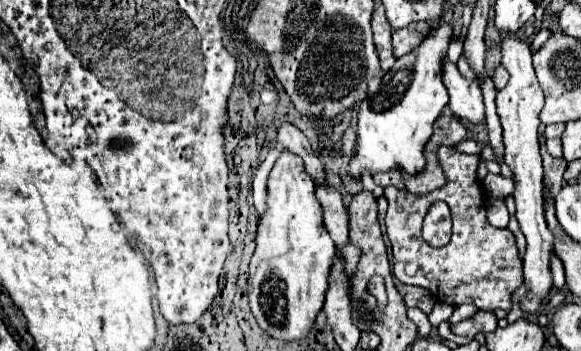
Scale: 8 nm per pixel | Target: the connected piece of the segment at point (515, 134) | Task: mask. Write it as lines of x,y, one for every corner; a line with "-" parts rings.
504,37
502,41
502,65
508,69
510,73
510,81
508,85
498,91
496,95
496,107
498,107
498,117
500,117
500,125
502,125
502,137
504,137
504,163
512,169
512,181
516,185
514,189
514,201
516,201
516,219
520,225
520,231
526,237
526,253
522,257
524,261
524,287
526,287
526,295
520,301
520,309
524,313
524,317
530,317
534,313
540,311
542,303
548,299
550,289
552,289
552,271
550,271
550,253
554,247
554,235
548,231
546,221
544,221
544,185
542,185
542,159
540,159
540,151
538,151
538,125
540,125
540,111
544,105
544,97
542,97
542,89
538,85
538,79
534,75
532,69
532,55
530,55
530,45
518,37

